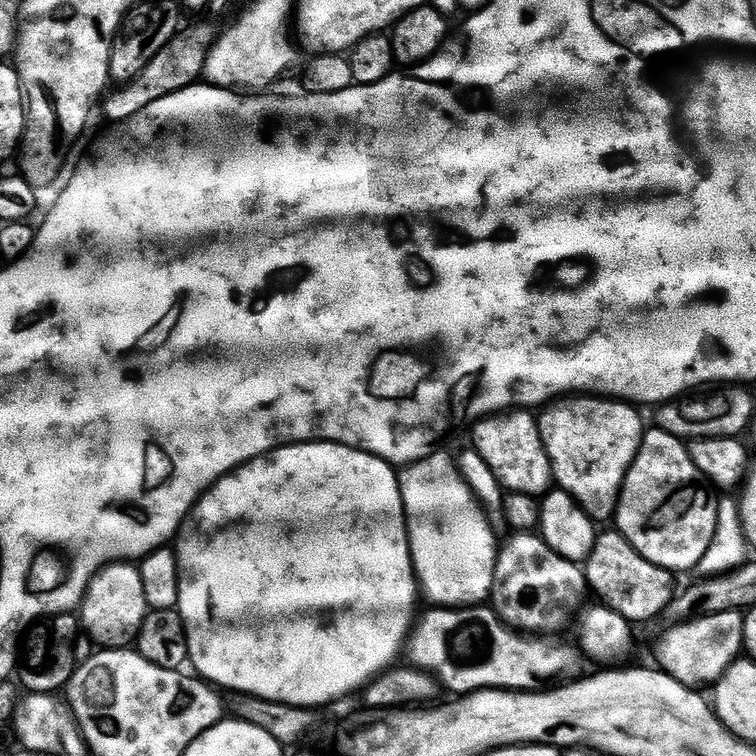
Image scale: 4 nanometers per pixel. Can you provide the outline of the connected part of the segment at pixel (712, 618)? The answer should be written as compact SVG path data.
M737 611L697 616L671 625L672 629L656 644L656 660L667 676L689 686L711 685L733 663L735 646L741 643L744 619Z

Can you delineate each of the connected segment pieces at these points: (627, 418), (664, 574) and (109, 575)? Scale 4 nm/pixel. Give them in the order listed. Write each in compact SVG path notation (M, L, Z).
M580 394L573 400L576 400L573 404L560 402L545 407L541 411L545 412L538 416L544 449L552 463L552 479L559 491L568 492L580 503L592 521L611 521L616 514L626 474L640 449L646 425L631 403L597 398L591 394Z
M601 531L596 537L596 545L586 562L587 587L600 595L601 605L613 608L630 622L663 617L674 599L673 573L642 558L642 554L638 554L638 550L634 550L634 546L630 546L630 542L619 531L611 531Z
M132 562L107 564L88 584L83 601L78 609L78 617L84 623L83 631L92 639L93 645L101 649L127 648L135 645L142 622L150 609L146 602L146 592L142 590L139 567Z

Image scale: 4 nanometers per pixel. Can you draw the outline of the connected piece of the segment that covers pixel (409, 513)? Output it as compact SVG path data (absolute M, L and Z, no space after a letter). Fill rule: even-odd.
M441 450L431 456L407 465L399 473L400 493L404 503L404 517L408 520L408 541L412 551L412 563L416 569L419 587L436 606L446 608L466 608L480 606L489 599L492 586L496 582L496 557L498 541L491 532L490 522L480 501L476 499L470 486L464 480L455 459Z

